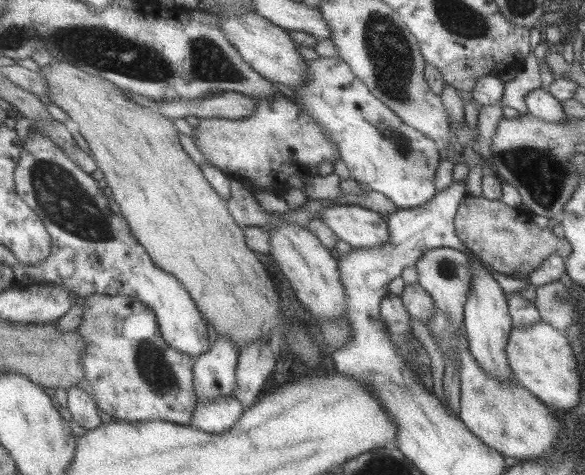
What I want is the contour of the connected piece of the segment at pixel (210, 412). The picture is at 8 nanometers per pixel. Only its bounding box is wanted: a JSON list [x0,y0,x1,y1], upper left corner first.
[193,396,245,434]

